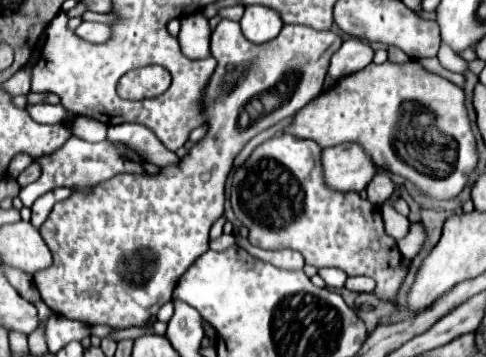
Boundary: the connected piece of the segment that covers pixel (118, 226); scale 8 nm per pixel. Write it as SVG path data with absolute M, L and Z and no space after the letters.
M222 19L212 31L210 51L218 61L216 73L206 89L208 137L194 145L180 165L164 167L160 175L120 175L92 193L74 191L62 203L56 203L40 235L52 251L52 267L34 275L34 285L42 301L58 315L82 321L90 327L106 325L112 329L144 327L152 313L172 301L172 291L182 273L208 251L208 231L224 213L224 183L232 169L234 157L260 131L274 127L278 121L300 111L308 101L318 97L330 65L330 57L340 49L342 37L334 31L316 31L308 25L284 25L280 35L262 45L250 43L236 21Z

